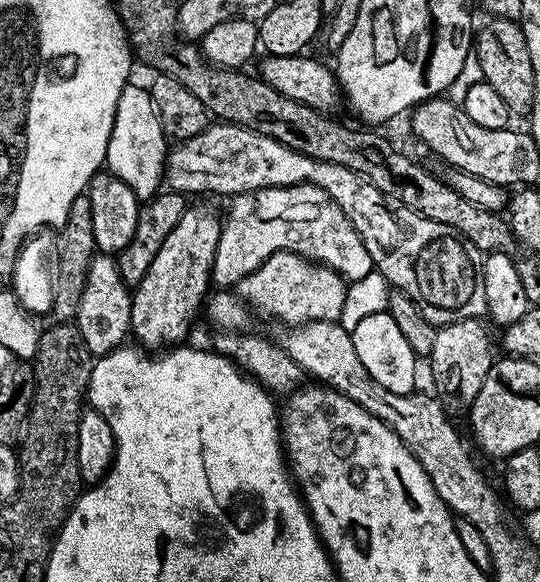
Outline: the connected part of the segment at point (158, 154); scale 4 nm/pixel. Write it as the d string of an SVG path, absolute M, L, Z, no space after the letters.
M129 84L117 100L113 132L109 136L106 169L116 174L140 200L154 198L164 185L164 167L167 165L169 139L161 128L150 89L143 90Z

